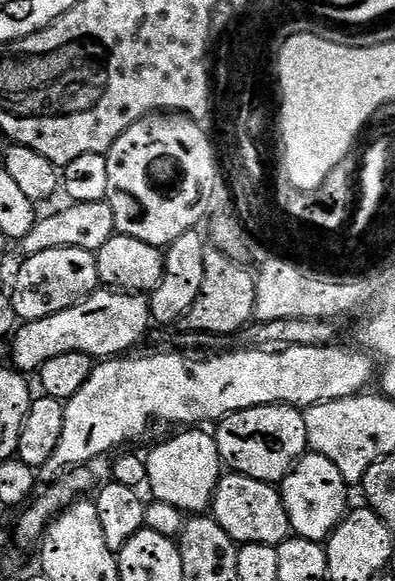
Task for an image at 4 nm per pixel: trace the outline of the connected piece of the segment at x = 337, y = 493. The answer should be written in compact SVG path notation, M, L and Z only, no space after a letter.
M307 452L306 456L301 457L294 470L280 482L280 492L288 511L291 530L304 539L325 542L348 512L348 486L344 475L340 475L340 470L319 453Z

